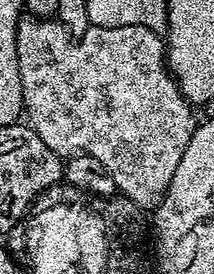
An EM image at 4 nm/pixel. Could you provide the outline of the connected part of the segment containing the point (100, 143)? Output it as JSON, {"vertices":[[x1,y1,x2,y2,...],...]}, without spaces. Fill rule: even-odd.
{"vertices":[[24,18,16,27,16,57,18,58,18,70,22,82,22,94,24,95,24,112,27,123,54,150,61,158,74,156,89,156,98,158,106,170,110,170,110,178,114,178,116,191,125,196,130,202,134,202,142,210,154,210,166,198,166,190,170,190,170,181,174,178,174,170,178,170,178,162,182,162,182,154,186,154,186,146,190,146,190,138,194,138,194,130,198,123,193,105,180,92,176,79,168,71,166,59,166,40,163,35,154,30,146,30,146,26,118,26,117,28,87,28,78,37,71,36,62,27,60,21,55,18]]}

